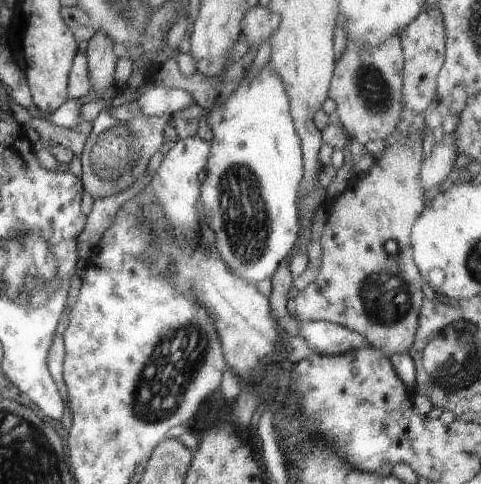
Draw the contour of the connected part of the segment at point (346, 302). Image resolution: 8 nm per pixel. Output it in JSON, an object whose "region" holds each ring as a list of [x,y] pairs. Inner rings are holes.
{"region":[[[420,132],[412,138],[400,138],[400,142],[392,144],[384,154],[375,158],[366,176],[356,180],[356,186],[348,183],[348,190],[338,196],[321,236],[321,264],[316,281],[297,291],[294,298],[298,322],[328,321],[344,326],[350,332],[362,334],[368,345],[388,356],[404,354],[414,344],[425,296],[422,294],[422,276],[412,258],[410,232],[425,206],[425,189],[420,182],[424,136]]]}

